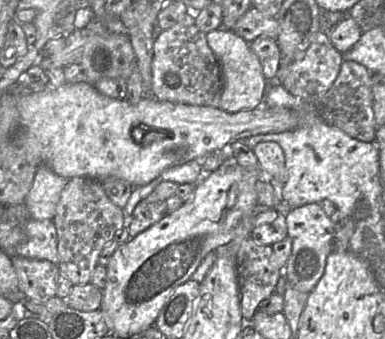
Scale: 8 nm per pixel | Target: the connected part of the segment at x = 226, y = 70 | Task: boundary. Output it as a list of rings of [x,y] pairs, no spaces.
[[[220,28],[206,34],[207,43],[210,49],[217,57],[222,70],[223,76],[223,92],[221,95],[219,108],[230,113],[239,111],[253,110],[264,105],[264,92],[266,87],[266,79],[263,74],[262,66],[259,58],[251,50],[250,43],[246,42],[242,37],[236,35],[232,30]]]

